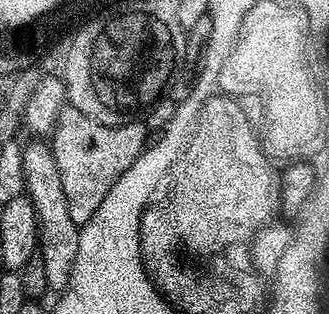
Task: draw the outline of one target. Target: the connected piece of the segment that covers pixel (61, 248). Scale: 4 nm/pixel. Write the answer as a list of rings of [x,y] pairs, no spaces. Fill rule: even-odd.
[[[32,141],[23,150],[22,161],[25,171],[27,194],[36,207],[40,244],[40,261],[44,267],[44,279],[55,293],[65,292],[70,285],[71,269],[79,250],[79,226],[72,222],[68,212],[67,199],[60,182],[59,168],[53,150],[42,141]]]

